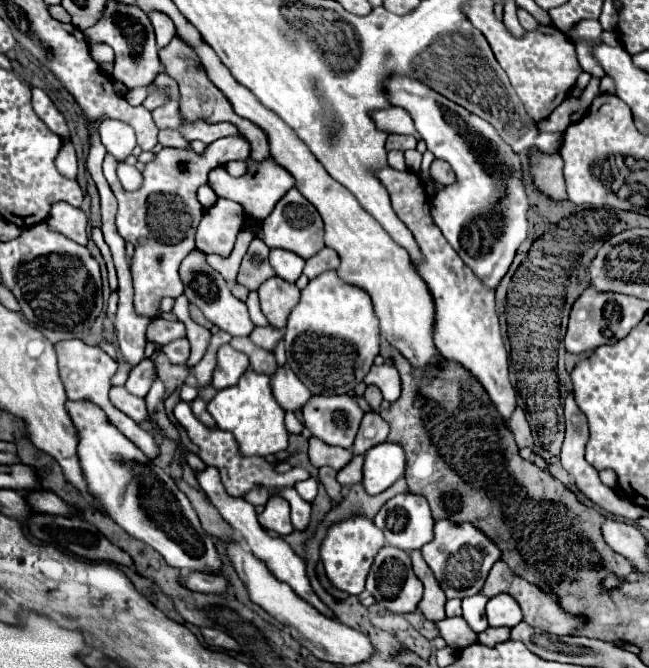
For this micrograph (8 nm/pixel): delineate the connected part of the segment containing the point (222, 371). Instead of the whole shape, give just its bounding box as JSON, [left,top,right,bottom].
[211,344,249,388]

